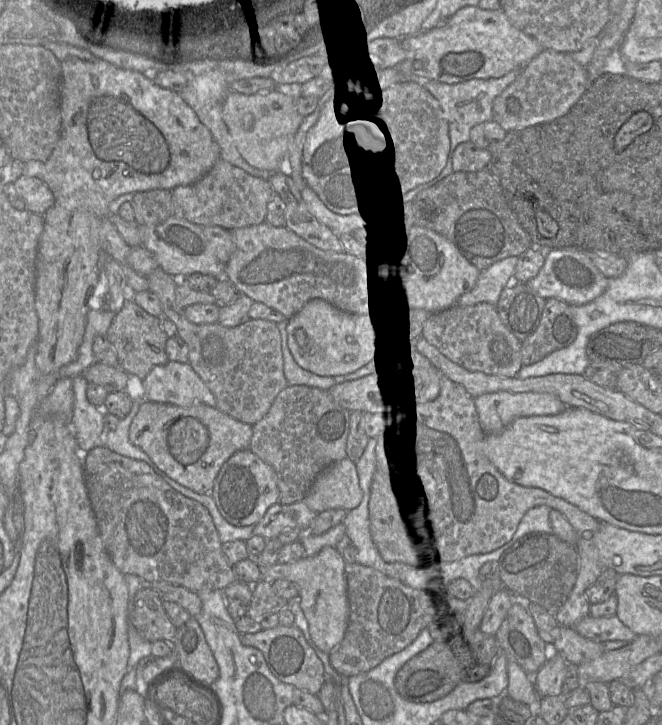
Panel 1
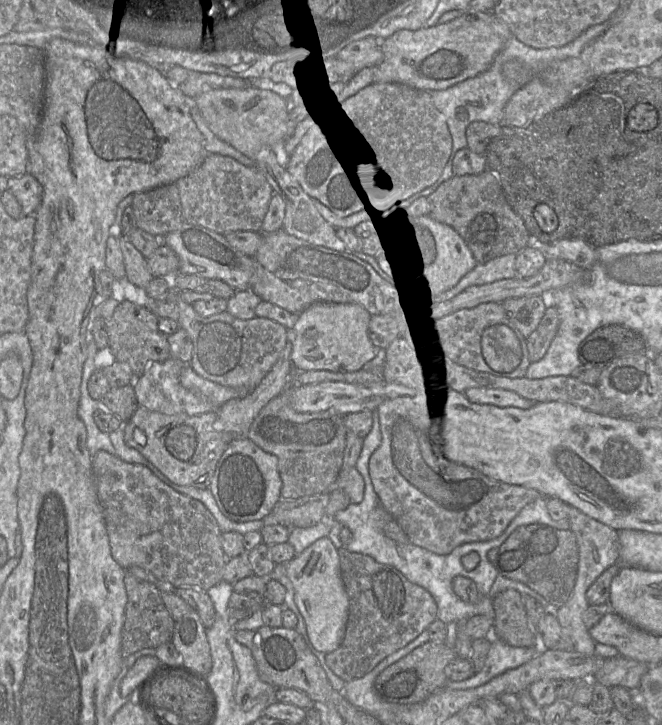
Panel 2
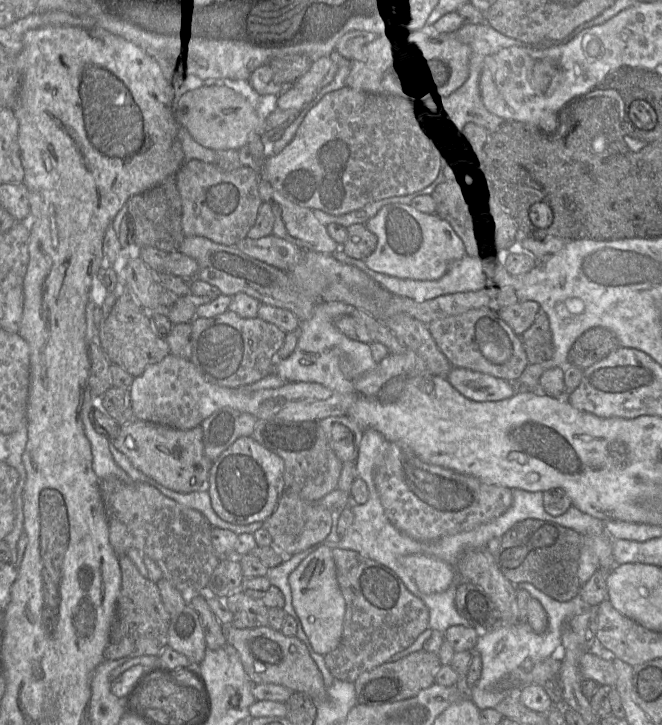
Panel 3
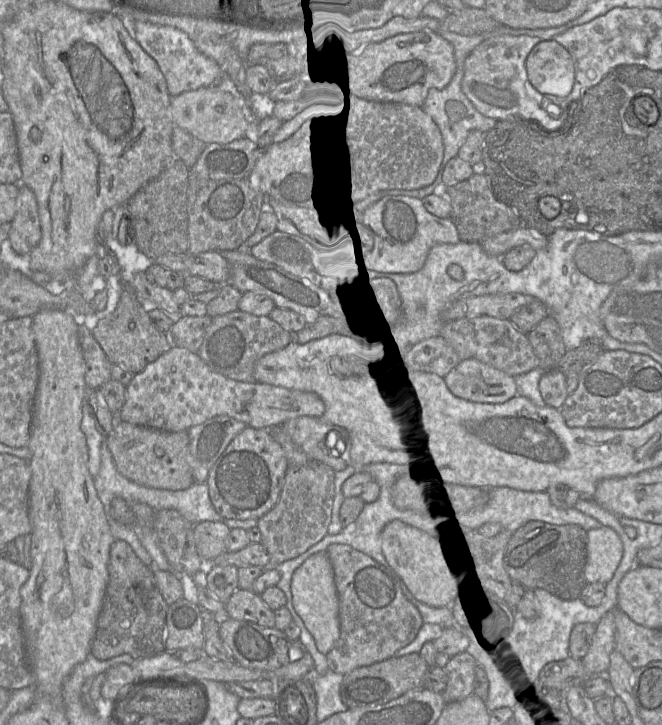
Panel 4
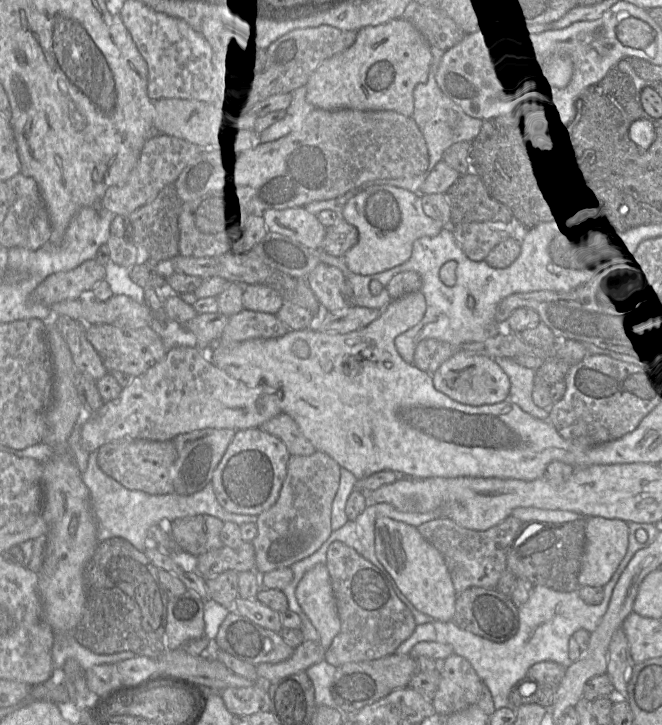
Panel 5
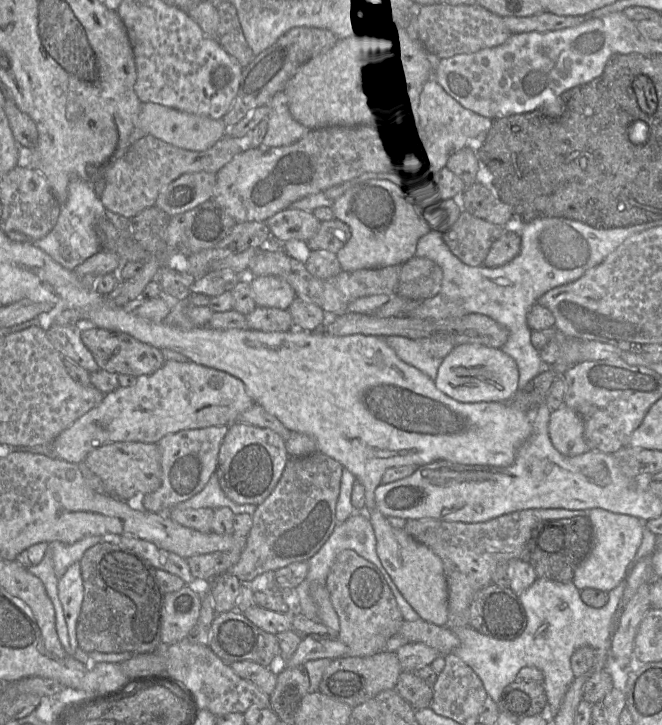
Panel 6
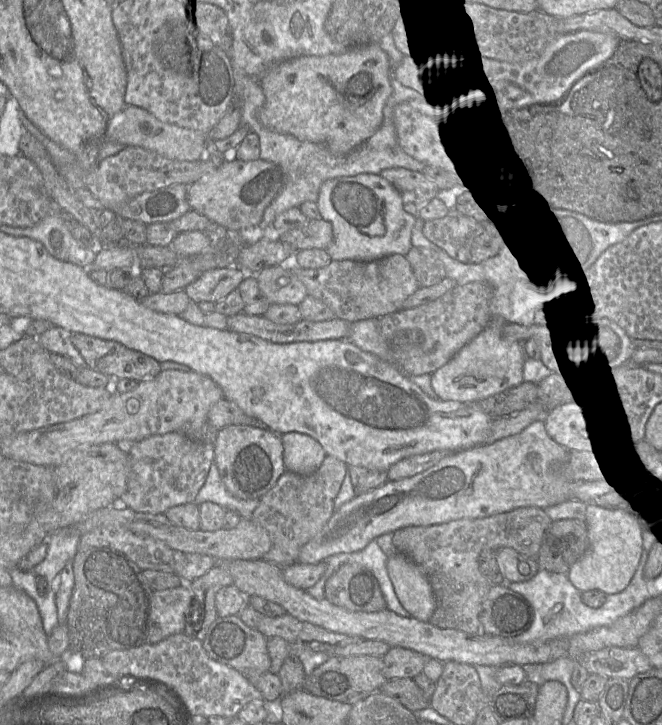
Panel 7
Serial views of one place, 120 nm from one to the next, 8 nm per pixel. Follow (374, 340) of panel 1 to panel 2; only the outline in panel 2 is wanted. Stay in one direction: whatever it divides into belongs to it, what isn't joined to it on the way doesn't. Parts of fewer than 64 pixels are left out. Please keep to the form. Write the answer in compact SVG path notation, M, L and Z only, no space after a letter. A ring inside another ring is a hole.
M318 302L310 305L299 313L298 320L293 327L295 340L293 342L291 362L297 371L330 371L356 372L374 359L377 350L368 336L371 314L361 305L353 303Z

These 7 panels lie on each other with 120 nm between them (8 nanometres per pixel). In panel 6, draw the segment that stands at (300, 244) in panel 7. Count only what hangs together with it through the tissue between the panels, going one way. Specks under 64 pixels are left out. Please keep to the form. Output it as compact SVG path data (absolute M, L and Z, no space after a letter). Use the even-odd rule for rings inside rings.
M333 218L321 222L318 232L313 238L306 241L306 245L311 251L327 250L337 254L350 237L350 227L341 220Z

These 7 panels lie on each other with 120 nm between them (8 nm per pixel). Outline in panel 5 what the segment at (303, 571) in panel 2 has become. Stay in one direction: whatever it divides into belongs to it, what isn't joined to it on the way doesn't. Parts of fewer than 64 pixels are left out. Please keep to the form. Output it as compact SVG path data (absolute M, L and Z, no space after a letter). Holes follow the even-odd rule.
M318 564L304 574L297 585L296 598L317 630L319 643L327 650L341 624L326 564Z

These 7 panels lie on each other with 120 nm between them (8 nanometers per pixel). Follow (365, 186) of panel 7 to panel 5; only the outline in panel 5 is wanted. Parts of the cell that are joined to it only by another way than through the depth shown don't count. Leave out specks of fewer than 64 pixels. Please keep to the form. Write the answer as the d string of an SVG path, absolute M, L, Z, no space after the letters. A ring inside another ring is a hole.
M374 185L357 193L343 207L341 217L355 226L359 233L356 245L343 256L348 269L360 275L373 275L407 261L412 254L415 240L425 236L436 236L444 226L426 215L422 207L422 194L392 185Z

